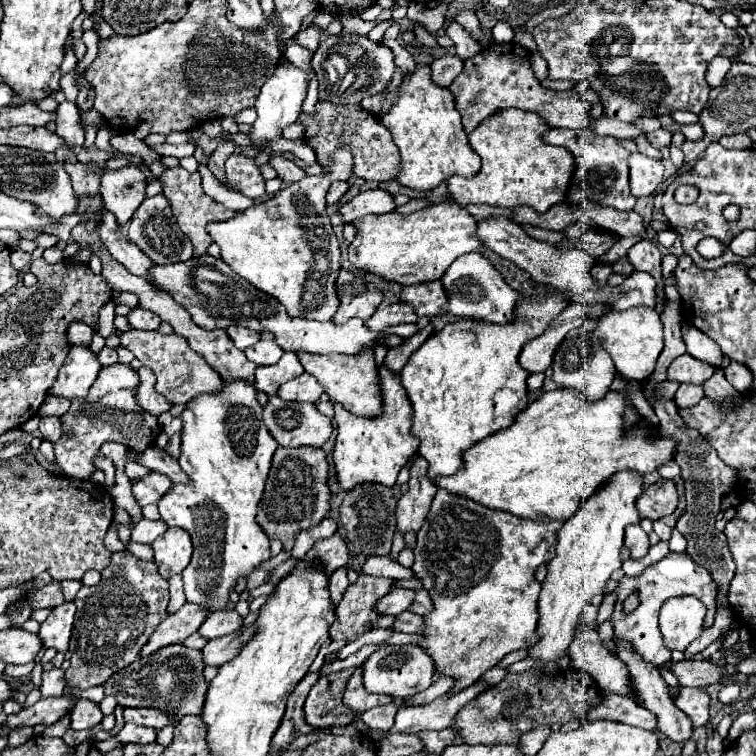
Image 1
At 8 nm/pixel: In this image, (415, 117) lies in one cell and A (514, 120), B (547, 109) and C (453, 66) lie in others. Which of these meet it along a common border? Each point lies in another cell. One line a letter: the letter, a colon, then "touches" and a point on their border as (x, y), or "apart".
A: touches (480, 162)
B: touches (458, 110)
C: touches (434, 80)

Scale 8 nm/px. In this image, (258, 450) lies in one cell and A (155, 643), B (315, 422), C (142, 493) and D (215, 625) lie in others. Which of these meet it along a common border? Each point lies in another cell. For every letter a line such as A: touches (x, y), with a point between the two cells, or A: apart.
A: touches (199, 606)
B: touches (268, 428)
C: touches (164, 493)
D: touches (217, 609)

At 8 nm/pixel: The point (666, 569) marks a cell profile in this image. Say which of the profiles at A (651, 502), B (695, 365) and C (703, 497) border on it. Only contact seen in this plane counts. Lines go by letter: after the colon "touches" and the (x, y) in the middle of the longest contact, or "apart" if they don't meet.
A: apart
B: apart
C: touches (706, 571)

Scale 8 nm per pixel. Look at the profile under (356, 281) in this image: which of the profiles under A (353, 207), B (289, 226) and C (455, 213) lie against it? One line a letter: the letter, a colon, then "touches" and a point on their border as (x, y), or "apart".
A: apart
B: touches (336, 293)
C: touches (357, 270)

